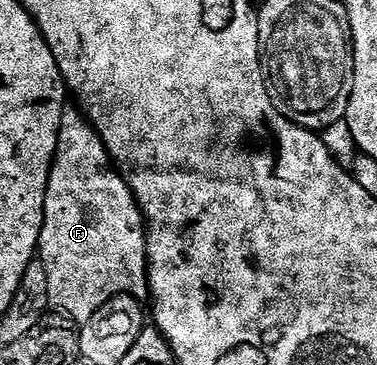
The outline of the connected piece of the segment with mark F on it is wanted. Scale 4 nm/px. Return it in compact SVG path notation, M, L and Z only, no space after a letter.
M66 106L49 174L39 244L39 261L47 269L50 308L83 325L117 295L148 300L146 226L133 191L111 162L93 124L76 106Z

